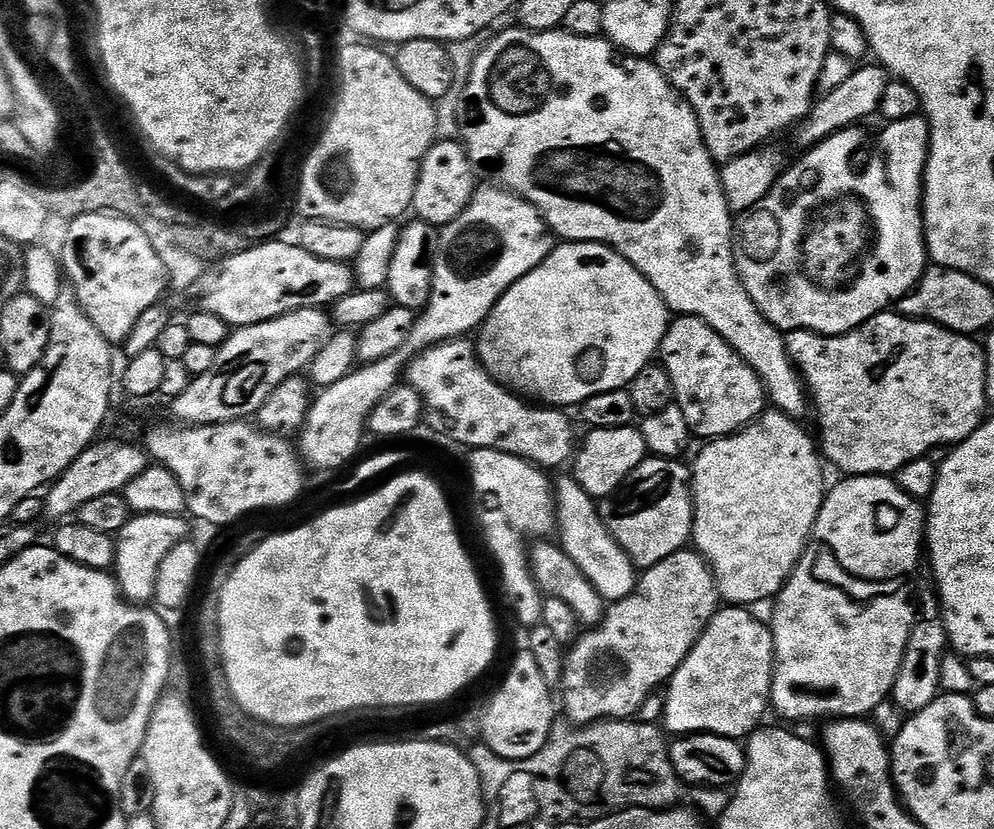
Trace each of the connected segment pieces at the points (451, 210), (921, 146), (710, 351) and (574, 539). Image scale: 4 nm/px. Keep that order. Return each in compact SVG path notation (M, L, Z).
M441 139L432 145L426 158L420 164L420 177L414 190L411 211L419 219L433 226L448 224L472 201L472 194L478 187L474 165L464 151L463 143Z
M917 114L905 120L894 120L887 125L884 137L876 144L876 153L873 151L868 158L868 165L861 172L852 166L854 147L852 148L852 132L845 130L835 132L827 136L819 144L809 147L808 152L792 169L787 171L777 180L776 185L754 206L750 212L743 213L744 220L734 228L734 251L738 261L740 280L744 289L750 294L750 298L756 304L756 309L775 328L784 332L793 332L799 328L805 328L808 332L820 332L823 336L841 336L843 332L854 330L862 326L870 318L874 318L880 312L889 311L893 306L899 305L900 299L916 287L916 283L924 277L924 270L929 263L928 250L924 243L924 169L928 167L928 121L923 115Z
M677 315L660 343L659 363L670 374L674 403L686 414L693 437L711 442L747 428L766 408L764 384L756 372L710 325L697 316Z
M565 474L560 481L558 479L555 481L554 499L560 547L566 554L570 554L570 558L574 558L578 570L586 574L594 590L598 590L598 594L603 596L605 601L615 602L626 598L636 589L638 569L622 550L622 546L614 542L610 530L606 530L597 501L590 494L586 494L580 483L568 474Z

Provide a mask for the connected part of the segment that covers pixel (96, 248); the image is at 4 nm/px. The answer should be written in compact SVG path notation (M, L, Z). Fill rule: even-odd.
M87 212L67 221L66 228L68 233L64 245L58 248L58 259L67 283L90 322L98 326L98 334L113 346L123 345L138 318L161 303L160 295L168 288L168 268L136 218Z

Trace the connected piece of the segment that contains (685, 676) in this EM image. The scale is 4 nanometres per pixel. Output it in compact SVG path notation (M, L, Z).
M724 606L715 614L696 645L686 654L682 666L668 681L663 693L662 724L673 737L694 736L708 732L711 736L725 736L743 741L761 727L764 711L769 711L772 699L772 671L776 665L776 651L771 627L744 606Z

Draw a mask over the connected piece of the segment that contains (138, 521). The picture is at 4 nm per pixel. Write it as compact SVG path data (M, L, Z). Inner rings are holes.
M166 514L133 515L128 525L115 537L116 562L114 575L124 599L141 606L147 605L156 595L158 566L174 546L189 539L189 521L183 515L167 516ZM185 520L185 521L184 521ZM149 600L149 601L148 601Z

